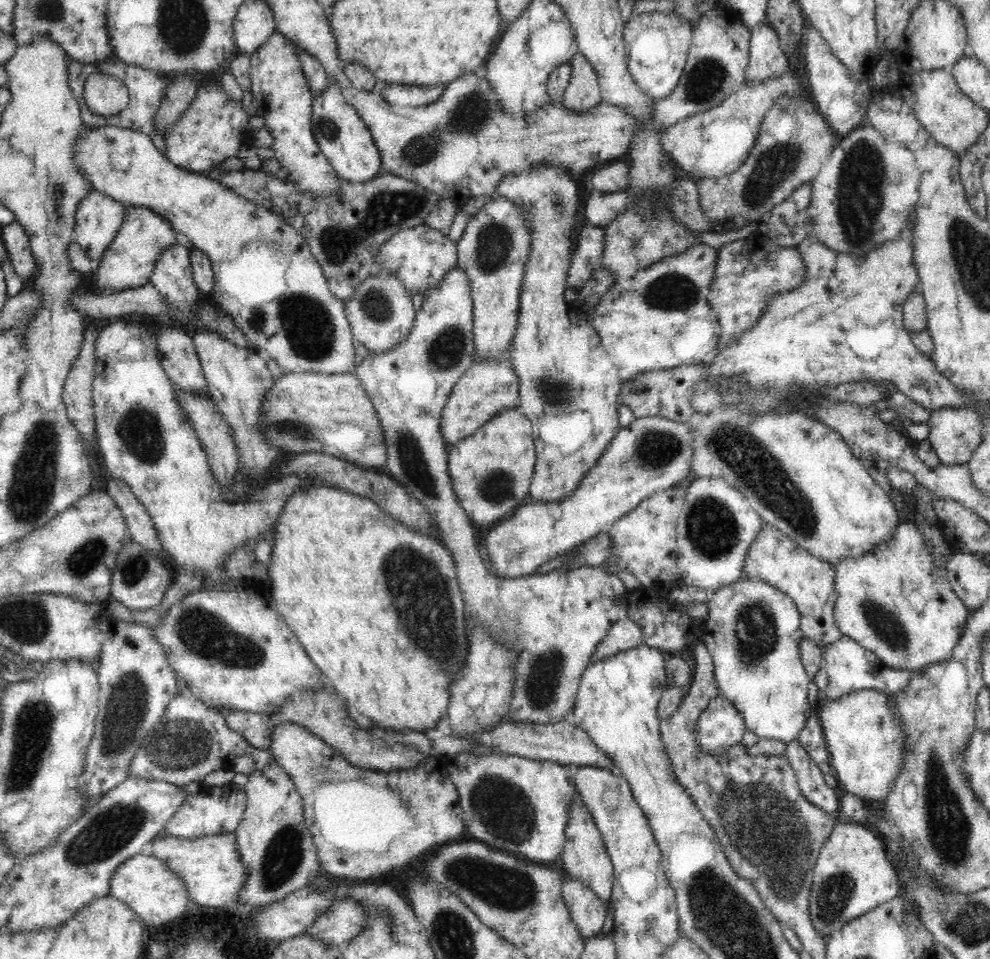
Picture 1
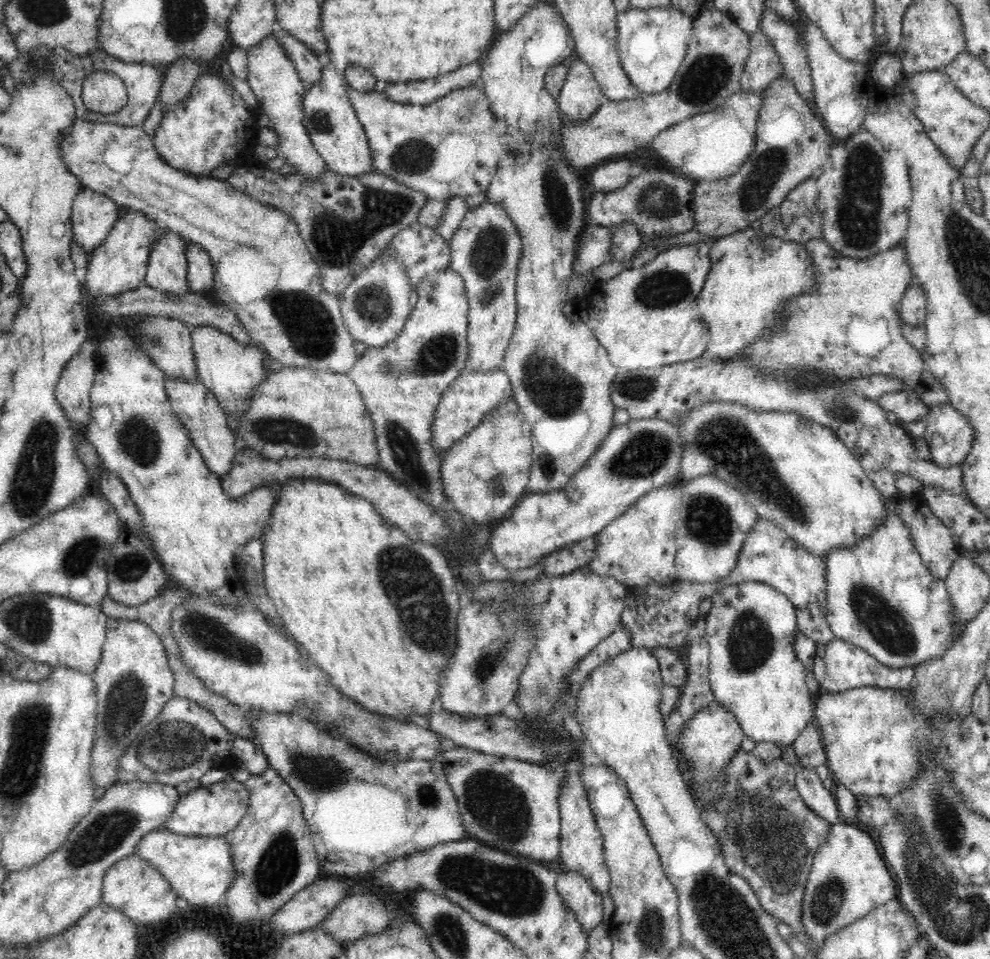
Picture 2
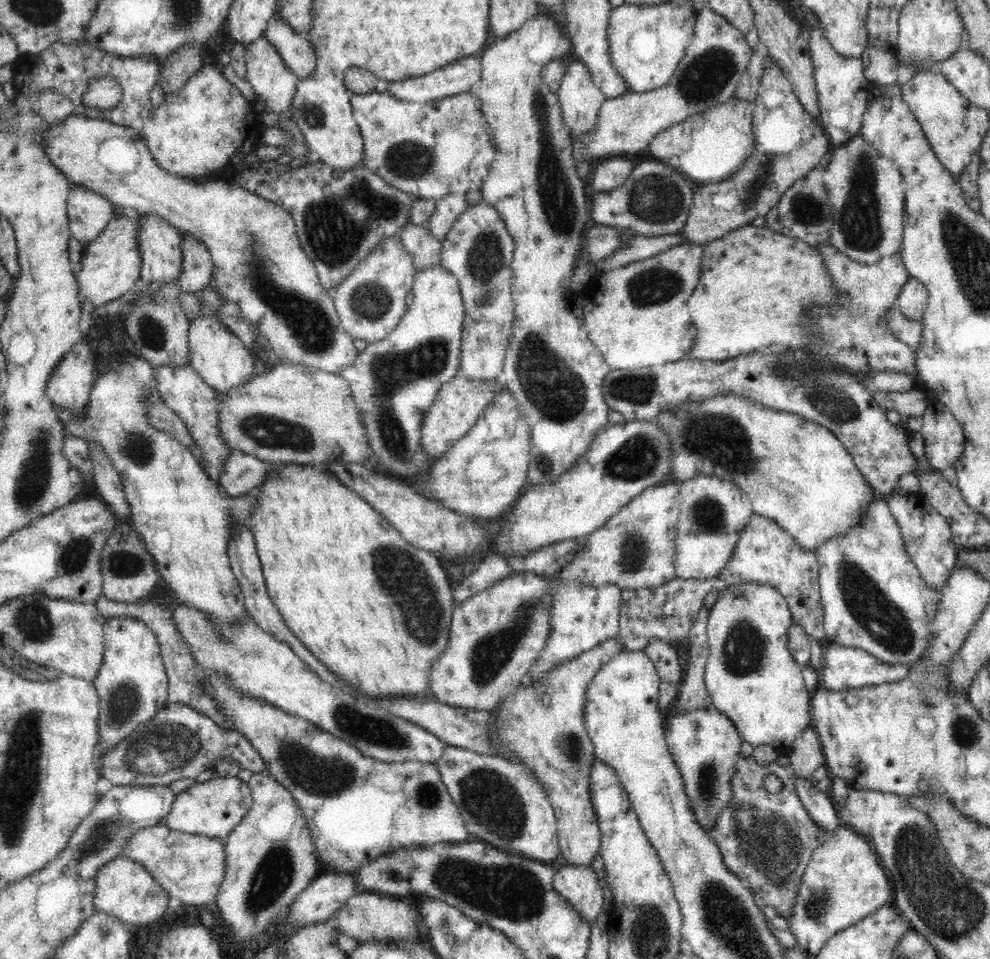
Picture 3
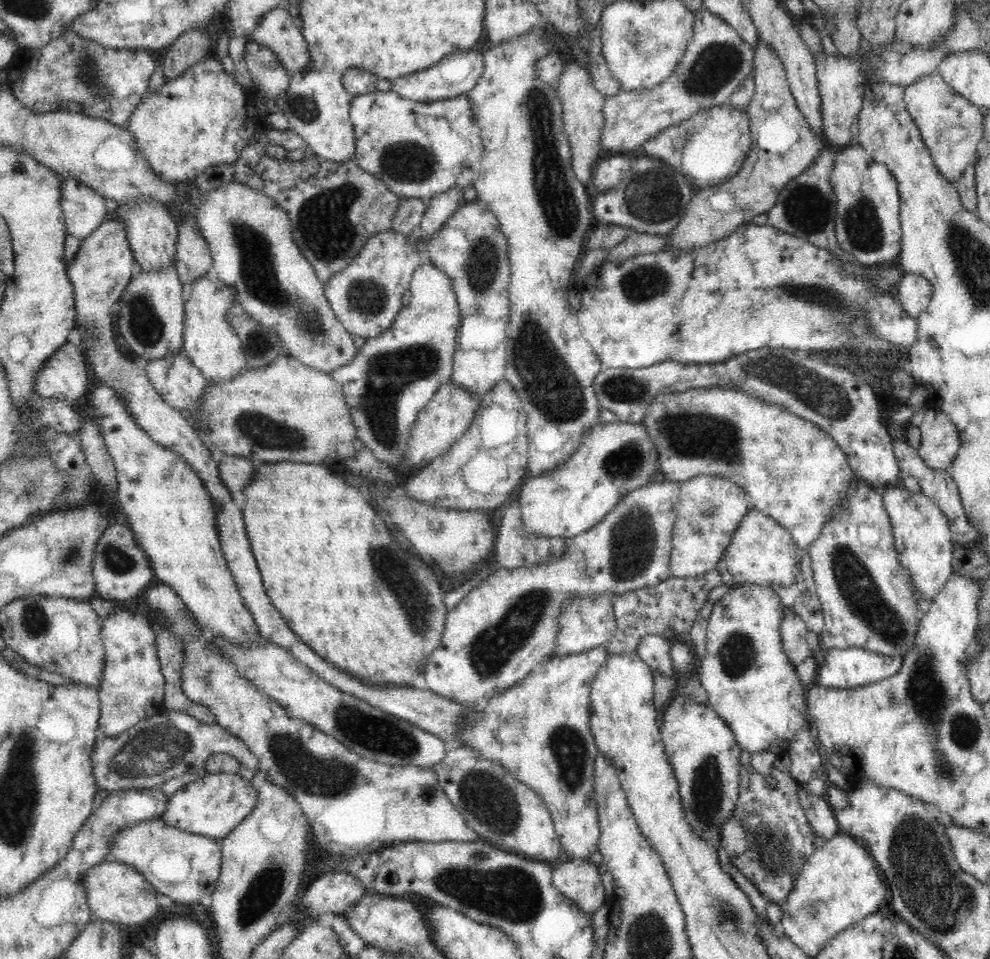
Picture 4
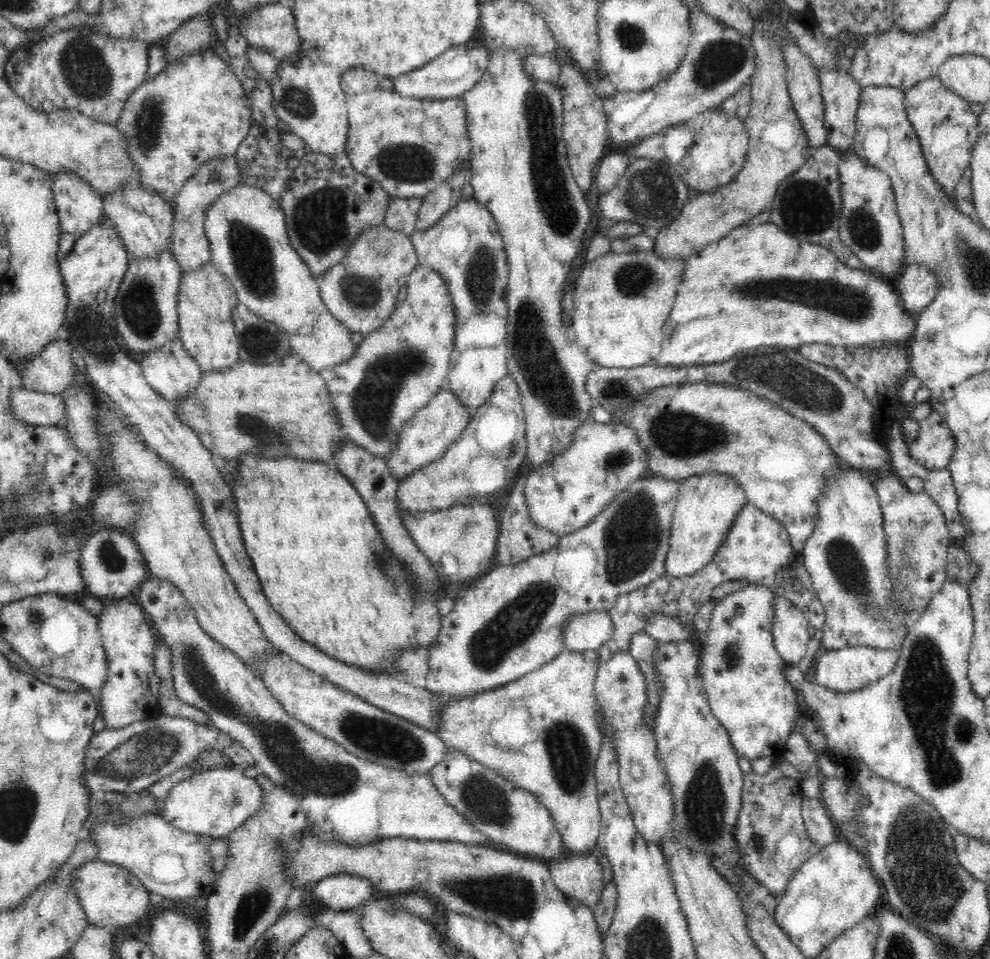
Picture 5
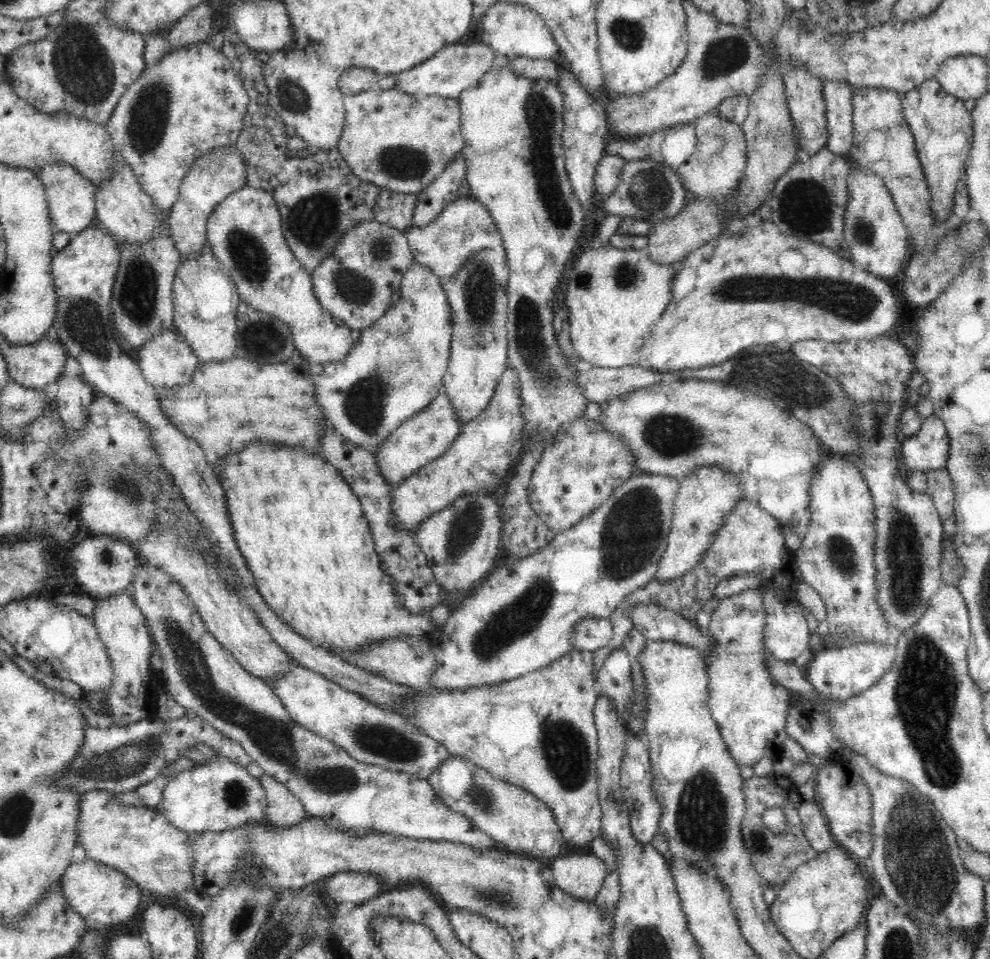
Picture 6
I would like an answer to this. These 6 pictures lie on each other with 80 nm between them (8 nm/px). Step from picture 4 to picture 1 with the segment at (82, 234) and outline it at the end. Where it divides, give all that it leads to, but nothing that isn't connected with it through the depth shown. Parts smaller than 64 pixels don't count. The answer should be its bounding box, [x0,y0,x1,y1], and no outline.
[73,190,126,262]

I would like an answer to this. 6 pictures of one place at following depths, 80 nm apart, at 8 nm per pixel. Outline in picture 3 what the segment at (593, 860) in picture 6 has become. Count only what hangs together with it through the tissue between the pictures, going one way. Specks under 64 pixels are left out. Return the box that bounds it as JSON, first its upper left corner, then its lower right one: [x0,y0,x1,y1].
[552,864,604,924]

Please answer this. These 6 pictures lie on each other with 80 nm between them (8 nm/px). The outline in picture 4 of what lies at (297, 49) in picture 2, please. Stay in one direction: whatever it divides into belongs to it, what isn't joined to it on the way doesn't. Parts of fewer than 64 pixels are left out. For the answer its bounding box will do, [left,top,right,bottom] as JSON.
[249,7,311,71]

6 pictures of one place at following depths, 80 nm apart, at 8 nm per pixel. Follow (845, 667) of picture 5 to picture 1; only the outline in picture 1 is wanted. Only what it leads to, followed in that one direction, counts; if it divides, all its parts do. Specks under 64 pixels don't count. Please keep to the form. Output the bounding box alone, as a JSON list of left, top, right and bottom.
[821,636,912,700]

